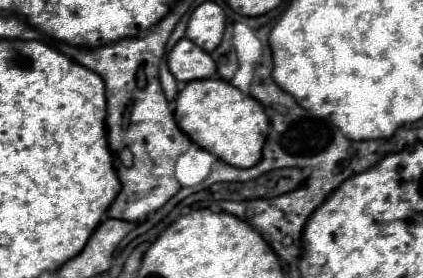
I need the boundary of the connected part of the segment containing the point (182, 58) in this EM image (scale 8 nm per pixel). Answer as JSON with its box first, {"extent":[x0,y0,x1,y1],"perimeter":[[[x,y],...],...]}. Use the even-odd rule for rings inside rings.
{"extent":[167,37,217,81],"perimeter":[[[183,37],[177,41],[173,51],[167,57],[169,71],[177,81],[195,81],[195,79],[207,79],[217,73],[215,61],[209,53],[199,49],[193,41]]]}

